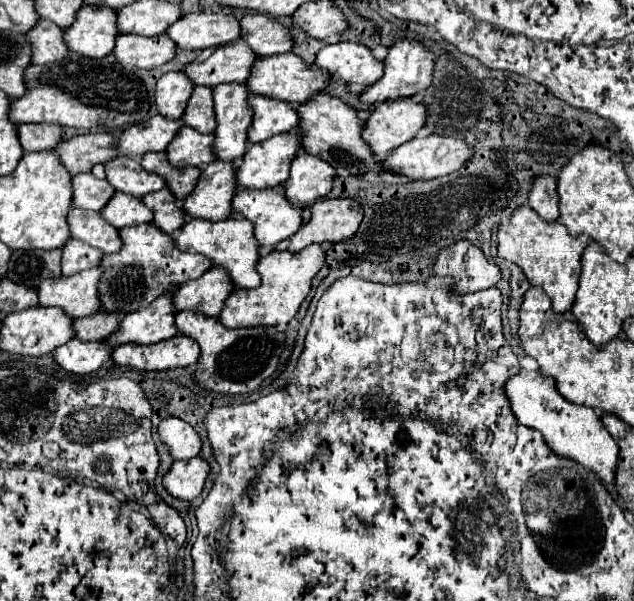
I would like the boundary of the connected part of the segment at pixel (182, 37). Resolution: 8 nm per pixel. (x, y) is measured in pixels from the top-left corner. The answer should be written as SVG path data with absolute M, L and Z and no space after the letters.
M184 14L166 34L178 48L202 50L208 46L220 46L234 42L240 34L238 18L232 14Z

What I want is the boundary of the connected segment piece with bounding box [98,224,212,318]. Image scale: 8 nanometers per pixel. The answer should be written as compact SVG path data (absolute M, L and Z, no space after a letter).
M154 224L130 226L118 232L120 232L122 248L114 254L102 256L100 262L102 278L98 282L98 296L102 302L102 312L118 314L120 318L124 318L130 312L150 306L166 290L198 278L212 266L212 262L202 254L180 252L174 246L172 238L160 232Z

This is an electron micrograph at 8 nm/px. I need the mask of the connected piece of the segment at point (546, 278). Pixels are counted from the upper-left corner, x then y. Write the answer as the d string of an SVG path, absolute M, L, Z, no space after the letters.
M528 204L518 206L506 224L498 226L498 256L516 262L530 284L540 286L552 300L554 312L566 312L574 304L580 278L580 256L590 238L574 238L560 222L546 222Z

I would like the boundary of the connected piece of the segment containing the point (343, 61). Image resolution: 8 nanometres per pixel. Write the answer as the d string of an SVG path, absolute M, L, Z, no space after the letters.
M336 42L324 46L316 54L314 66L326 70L332 80L342 80L350 86L370 86L384 74L384 64L378 62L366 46L356 42Z

